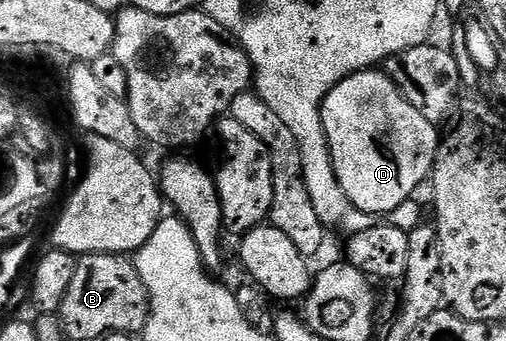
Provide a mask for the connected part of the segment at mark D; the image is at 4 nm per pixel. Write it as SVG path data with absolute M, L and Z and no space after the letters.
M375 67L363 69L360 73L349 75L341 83L337 83L329 91L327 98L323 100L323 107L321 110L321 133L322 136L327 138L327 146L331 152L331 158L333 159L333 171L337 175L339 186L345 191L345 195L349 195L349 199L362 213L370 213L372 215L394 213L397 207L401 207L401 203L410 201L416 196L415 192L418 191L419 184L421 184L422 181L424 184L424 182L430 178L435 167L435 154L439 152L439 142L441 140L441 133L438 133L435 129L438 129L436 122L425 119L425 115L421 115L421 111L417 111L417 107L413 107L413 103L409 103L403 98L401 91L393 83L393 79L389 79L386 72L380 71Z

